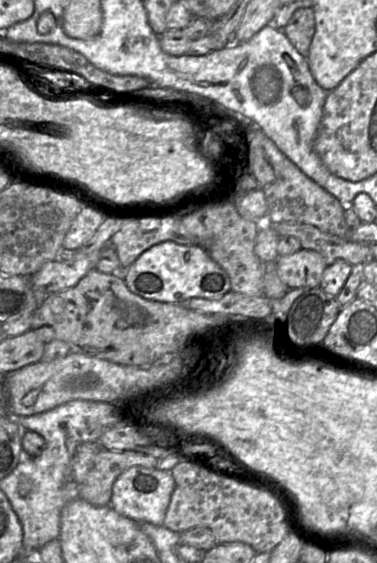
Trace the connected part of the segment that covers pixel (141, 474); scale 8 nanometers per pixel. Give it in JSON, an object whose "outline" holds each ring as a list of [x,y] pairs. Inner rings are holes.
{"outline":[[[133,466],[115,480],[110,505],[117,513],[137,523],[162,526],[174,489],[175,480],[171,471]]]}

